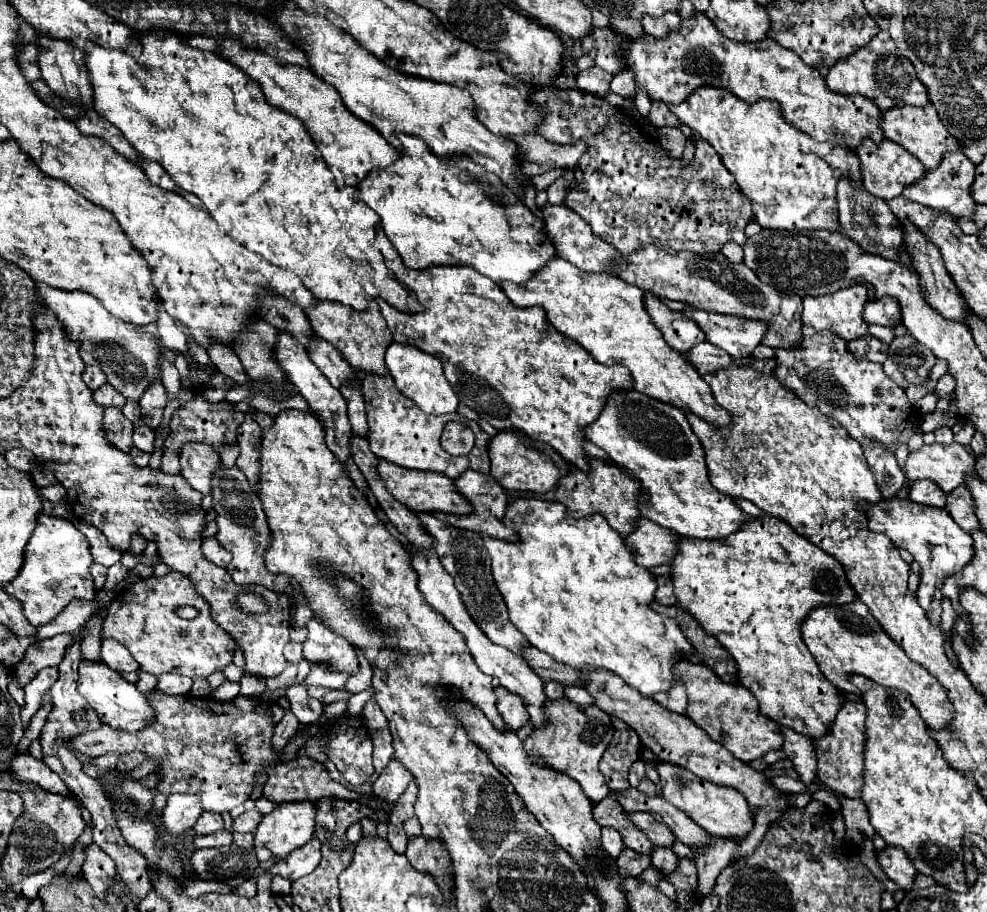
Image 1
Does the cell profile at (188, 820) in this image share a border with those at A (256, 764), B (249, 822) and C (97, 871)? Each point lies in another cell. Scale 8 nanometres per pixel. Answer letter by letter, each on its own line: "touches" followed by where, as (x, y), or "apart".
A: touches (190, 794)
B: apart
C: apart

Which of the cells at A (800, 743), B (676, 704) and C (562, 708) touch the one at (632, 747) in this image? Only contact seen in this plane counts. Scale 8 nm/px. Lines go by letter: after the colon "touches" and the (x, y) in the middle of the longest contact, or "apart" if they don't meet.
A: apart
B: apart
C: touches (601, 771)

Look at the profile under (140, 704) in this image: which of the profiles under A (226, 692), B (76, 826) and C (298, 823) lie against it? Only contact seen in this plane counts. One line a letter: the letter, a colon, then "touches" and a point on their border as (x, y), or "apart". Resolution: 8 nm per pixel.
A: apart
B: apart
C: apart

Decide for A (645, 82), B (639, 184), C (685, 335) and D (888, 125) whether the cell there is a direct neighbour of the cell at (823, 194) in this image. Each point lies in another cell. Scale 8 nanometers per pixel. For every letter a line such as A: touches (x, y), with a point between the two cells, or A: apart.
A: touches (772, 101)
B: touches (729, 173)
C: apart
D: apart

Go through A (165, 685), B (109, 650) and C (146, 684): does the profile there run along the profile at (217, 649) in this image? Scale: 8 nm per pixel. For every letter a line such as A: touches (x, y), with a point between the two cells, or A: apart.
A: touches (177, 674)
B: touches (126, 649)
C: touches (149, 673)

